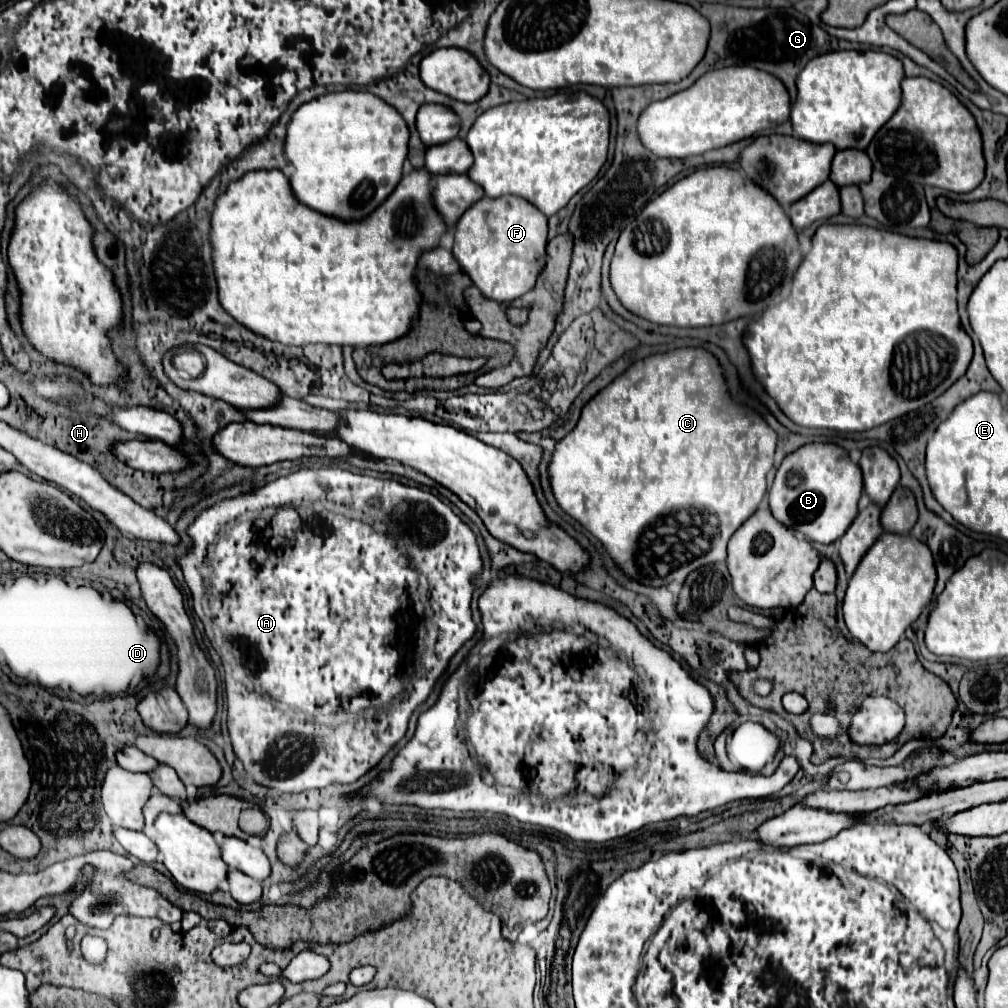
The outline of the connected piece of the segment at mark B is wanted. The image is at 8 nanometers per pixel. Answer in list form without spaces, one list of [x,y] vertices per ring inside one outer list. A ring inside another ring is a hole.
[[[806,444],[788,454],[768,492],[770,510],[776,520],[796,528],[812,542],[832,544],[842,538],[850,520],[858,514],[862,494],[862,470],[848,458],[848,452],[836,444]]]

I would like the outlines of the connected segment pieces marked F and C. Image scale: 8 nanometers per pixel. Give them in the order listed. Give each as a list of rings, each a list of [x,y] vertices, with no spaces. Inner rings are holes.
[[[484,196],[458,220],[452,252],[486,298],[512,302],[534,288],[546,264],[546,244],[548,218],[534,204],[520,196]]]
[[[676,348],[676,350],[664,352],[664,354],[648,356],[648,358],[644,358],[644,362],[638,360],[624,374],[614,378],[612,384],[608,384],[604,390],[600,390],[582,408],[582,416],[580,416],[576,428],[558,442],[548,472],[550,472],[550,482],[552,482],[552,490],[554,490],[558,504],[572,518],[576,518],[582,526],[586,526],[586,530],[590,530],[596,538],[600,538],[604,548],[610,552],[610,556],[616,560],[616,564],[628,576],[632,576],[644,584],[650,584],[650,586],[668,586],[672,582],[682,584],[694,568],[726,560],[726,544],[728,544],[730,536],[738,530],[738,526],[746,518],[750,518],[756,512],[760,500],[764,498],[764,492],[768,488],[766,474],[774,464],[774,450],[776,450],[776,432],[764,422],[764,418],[760,414],[756,414],[752,410],[748,414],[748,410],[744,410],[742,406],[738,406],[732,400],[726,380],[724,380],[724,370],[722,370],[718,358],[704,348]],[[680,516],[684,516],[684,518],[686,516],[702,516],[704,518],[702,530],[700,530],[700,524],[696,524],[692,518],[680,520]]]

